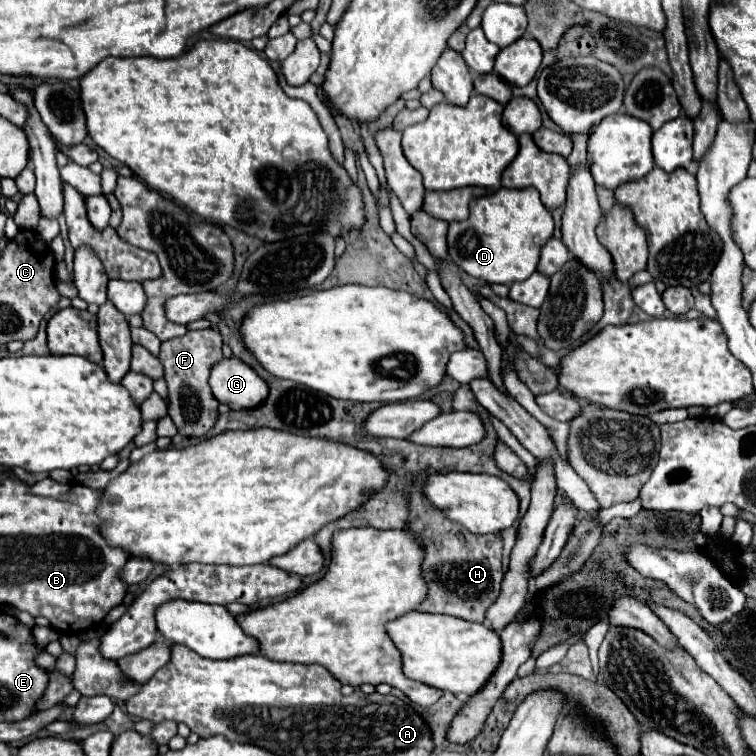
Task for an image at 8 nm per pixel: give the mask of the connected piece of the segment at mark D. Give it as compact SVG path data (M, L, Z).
M500 188L496 194L474 198L468 220L450 222L448 254L452 262L478 280L488 284L514 284L536 272L538 254L552 232L552 214L542 204L538 190Z

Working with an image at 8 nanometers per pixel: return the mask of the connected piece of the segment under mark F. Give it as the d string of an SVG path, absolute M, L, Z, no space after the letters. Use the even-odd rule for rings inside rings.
M212 328L186 332L180 338L162 342L160 362L164 366L164 378L168 382L168 416L174 420L182 436L204 436L218 418L218 400L208 386L210 366L218 360L222 360L222 336Z

